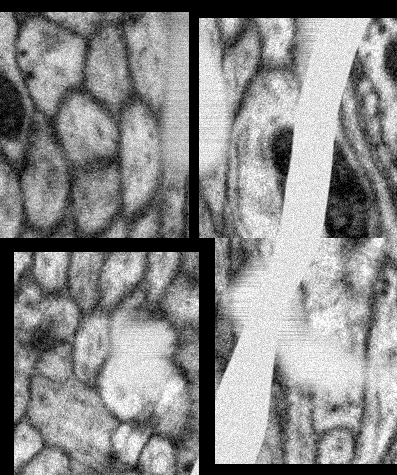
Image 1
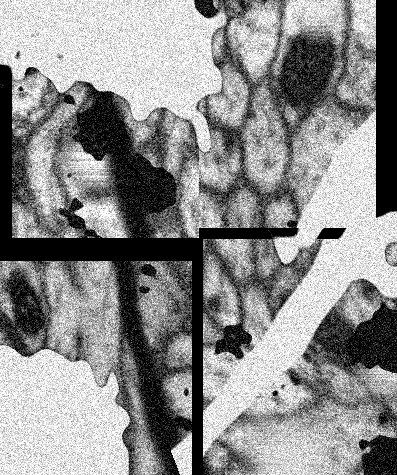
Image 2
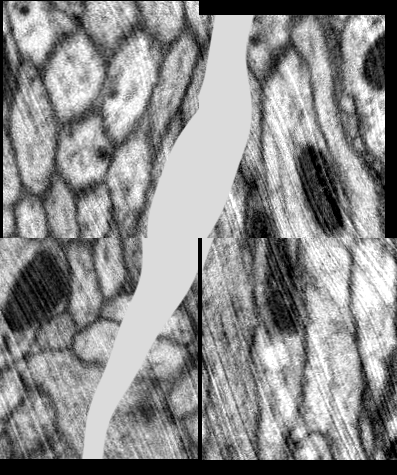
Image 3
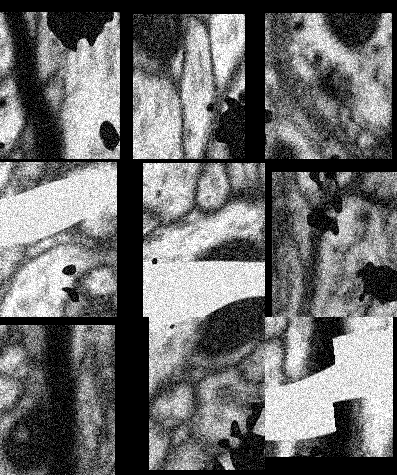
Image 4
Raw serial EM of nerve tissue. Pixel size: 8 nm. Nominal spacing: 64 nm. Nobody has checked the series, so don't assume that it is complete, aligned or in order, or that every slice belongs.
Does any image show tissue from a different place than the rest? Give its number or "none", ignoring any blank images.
none

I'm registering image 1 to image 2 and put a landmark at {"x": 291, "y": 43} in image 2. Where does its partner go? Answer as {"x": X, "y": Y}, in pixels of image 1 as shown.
{"x": 3, "y": 61}

